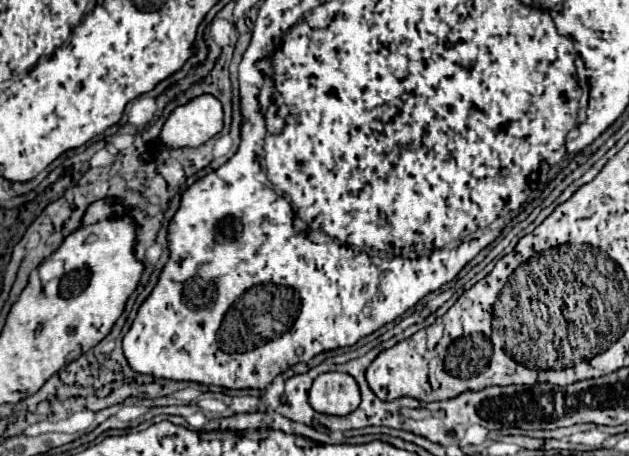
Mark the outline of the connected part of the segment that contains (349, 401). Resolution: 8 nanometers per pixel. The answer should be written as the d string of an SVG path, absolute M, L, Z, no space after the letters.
M327 372L314 379L309 390L309 403L322 414L345 416L361 402L358 383L343 372Z

